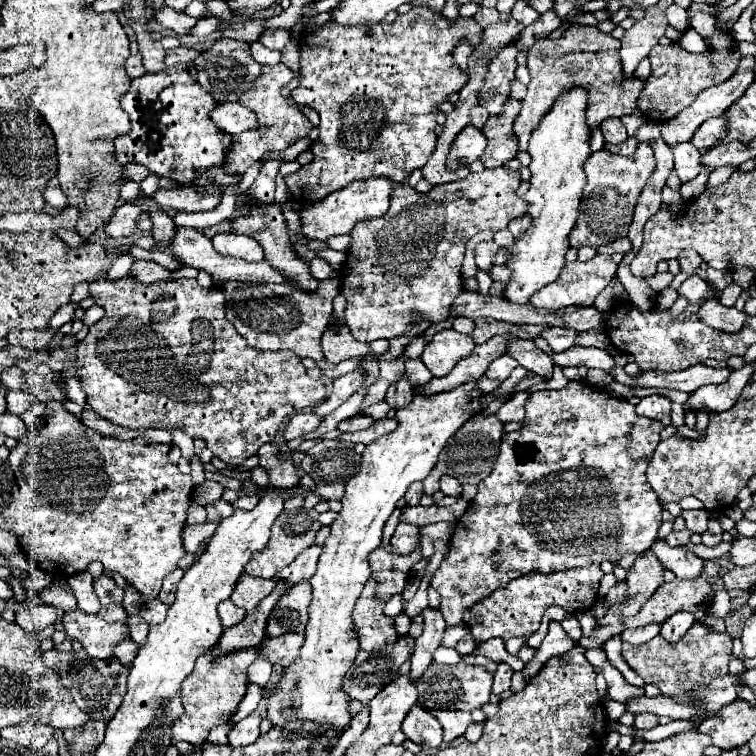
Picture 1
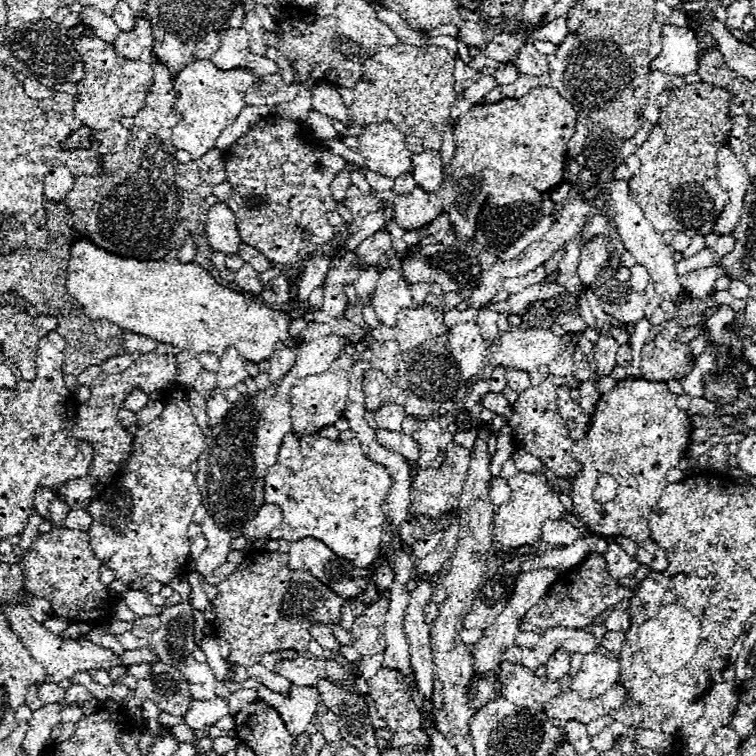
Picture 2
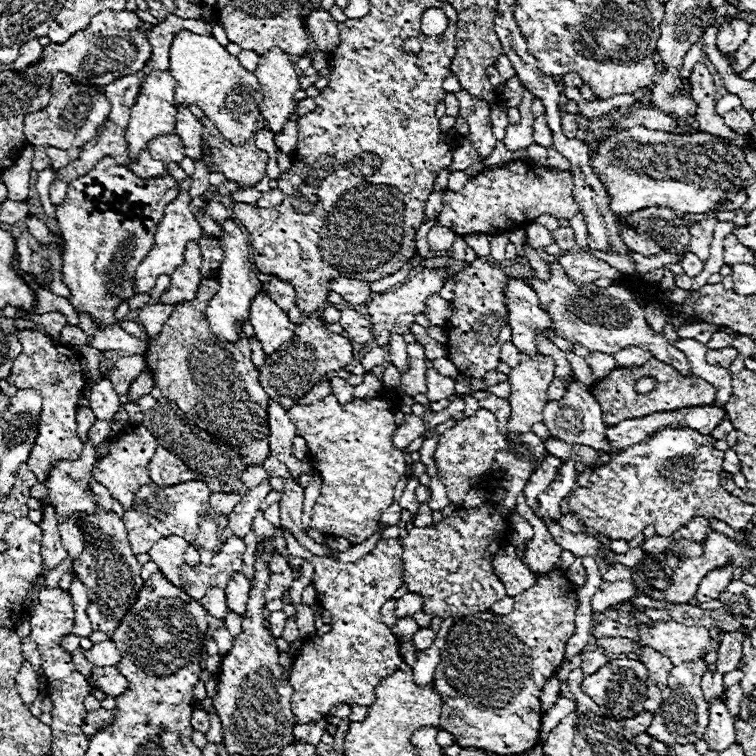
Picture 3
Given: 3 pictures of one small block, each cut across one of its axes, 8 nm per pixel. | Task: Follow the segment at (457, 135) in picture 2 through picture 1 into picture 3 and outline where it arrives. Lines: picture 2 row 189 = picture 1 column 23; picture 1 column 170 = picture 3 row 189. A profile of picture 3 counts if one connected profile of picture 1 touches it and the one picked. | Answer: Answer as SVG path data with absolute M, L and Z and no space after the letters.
M510 162L504 168L484 170L476 178L468 180L460 192L446 190L442 196L440 226L450 228L458 236L464 234L502 234L514 228L524 228L540 214L570 220L580 208L572 198L572 174L568 170L542 168L534 162Z

